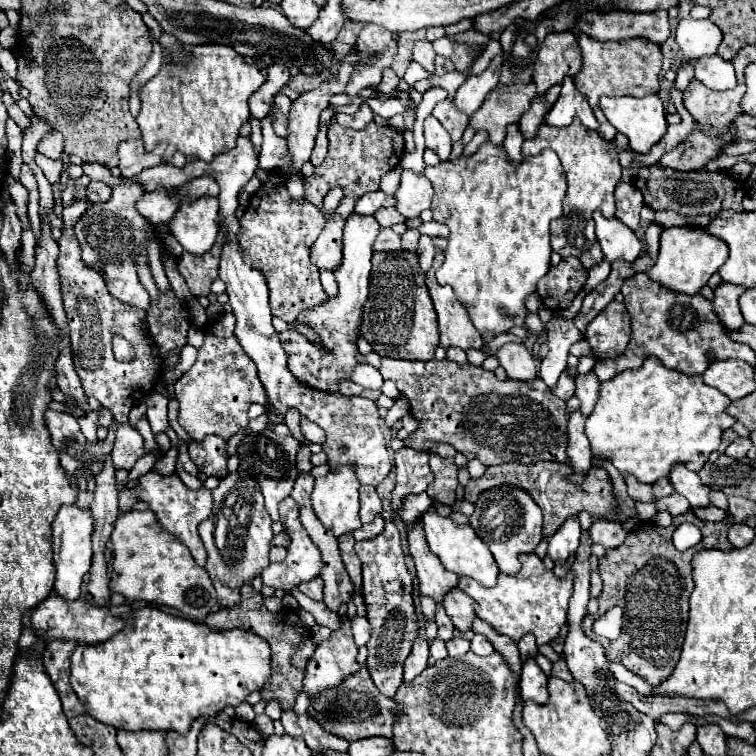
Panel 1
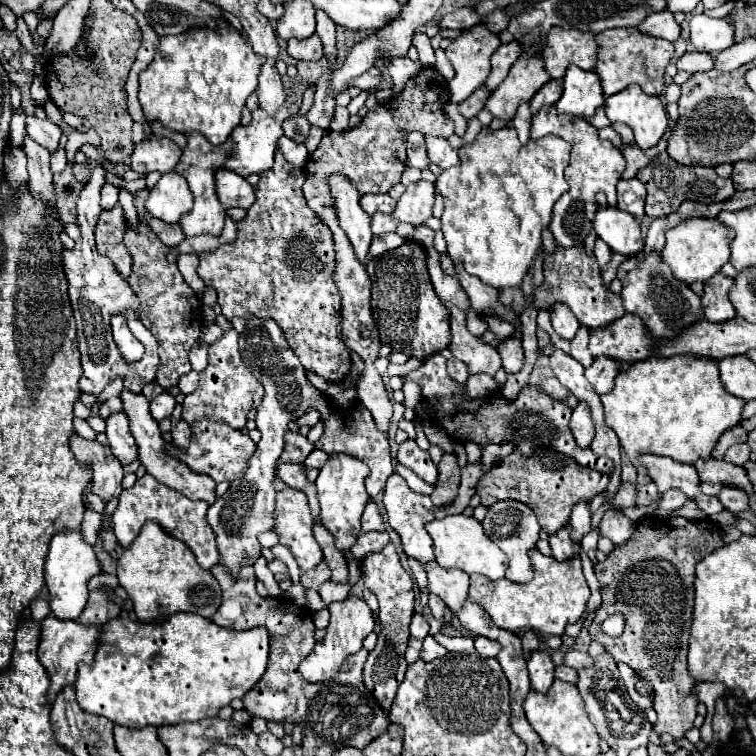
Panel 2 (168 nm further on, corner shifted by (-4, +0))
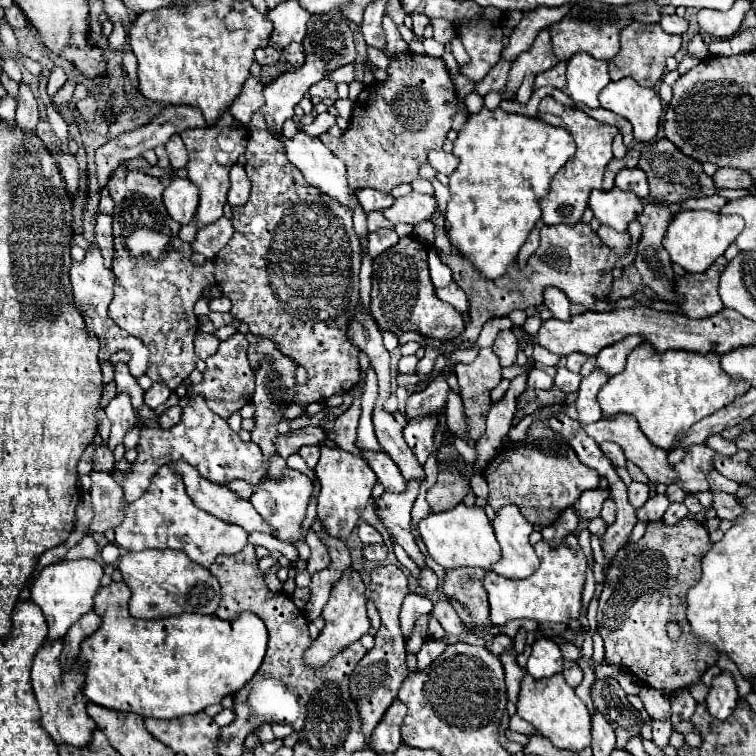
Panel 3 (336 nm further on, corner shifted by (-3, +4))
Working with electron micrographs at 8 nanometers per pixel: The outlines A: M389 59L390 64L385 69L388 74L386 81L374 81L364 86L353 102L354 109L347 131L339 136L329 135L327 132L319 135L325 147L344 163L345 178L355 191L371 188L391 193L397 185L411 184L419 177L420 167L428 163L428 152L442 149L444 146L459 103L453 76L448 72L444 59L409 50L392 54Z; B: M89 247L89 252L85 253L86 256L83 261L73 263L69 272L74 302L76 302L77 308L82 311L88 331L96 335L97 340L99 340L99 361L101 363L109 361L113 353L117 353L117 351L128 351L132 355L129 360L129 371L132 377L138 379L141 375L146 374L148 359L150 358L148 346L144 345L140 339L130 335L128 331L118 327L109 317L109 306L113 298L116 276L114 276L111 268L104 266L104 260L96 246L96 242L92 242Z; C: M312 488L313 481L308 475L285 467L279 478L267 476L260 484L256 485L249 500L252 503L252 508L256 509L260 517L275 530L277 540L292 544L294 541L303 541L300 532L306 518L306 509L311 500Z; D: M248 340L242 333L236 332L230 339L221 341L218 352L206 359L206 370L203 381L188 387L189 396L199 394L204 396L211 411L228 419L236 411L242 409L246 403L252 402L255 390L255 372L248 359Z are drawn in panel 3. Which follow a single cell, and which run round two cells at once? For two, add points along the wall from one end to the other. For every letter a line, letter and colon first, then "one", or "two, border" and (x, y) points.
A: one
B: one
C: one
D: one

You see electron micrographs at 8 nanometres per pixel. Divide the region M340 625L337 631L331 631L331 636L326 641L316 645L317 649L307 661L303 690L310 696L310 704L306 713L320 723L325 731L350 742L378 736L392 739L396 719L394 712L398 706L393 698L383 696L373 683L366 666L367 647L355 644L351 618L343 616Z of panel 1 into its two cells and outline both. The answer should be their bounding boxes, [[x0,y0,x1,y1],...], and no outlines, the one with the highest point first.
[[303,616,360,697],[306,646,398,742]]

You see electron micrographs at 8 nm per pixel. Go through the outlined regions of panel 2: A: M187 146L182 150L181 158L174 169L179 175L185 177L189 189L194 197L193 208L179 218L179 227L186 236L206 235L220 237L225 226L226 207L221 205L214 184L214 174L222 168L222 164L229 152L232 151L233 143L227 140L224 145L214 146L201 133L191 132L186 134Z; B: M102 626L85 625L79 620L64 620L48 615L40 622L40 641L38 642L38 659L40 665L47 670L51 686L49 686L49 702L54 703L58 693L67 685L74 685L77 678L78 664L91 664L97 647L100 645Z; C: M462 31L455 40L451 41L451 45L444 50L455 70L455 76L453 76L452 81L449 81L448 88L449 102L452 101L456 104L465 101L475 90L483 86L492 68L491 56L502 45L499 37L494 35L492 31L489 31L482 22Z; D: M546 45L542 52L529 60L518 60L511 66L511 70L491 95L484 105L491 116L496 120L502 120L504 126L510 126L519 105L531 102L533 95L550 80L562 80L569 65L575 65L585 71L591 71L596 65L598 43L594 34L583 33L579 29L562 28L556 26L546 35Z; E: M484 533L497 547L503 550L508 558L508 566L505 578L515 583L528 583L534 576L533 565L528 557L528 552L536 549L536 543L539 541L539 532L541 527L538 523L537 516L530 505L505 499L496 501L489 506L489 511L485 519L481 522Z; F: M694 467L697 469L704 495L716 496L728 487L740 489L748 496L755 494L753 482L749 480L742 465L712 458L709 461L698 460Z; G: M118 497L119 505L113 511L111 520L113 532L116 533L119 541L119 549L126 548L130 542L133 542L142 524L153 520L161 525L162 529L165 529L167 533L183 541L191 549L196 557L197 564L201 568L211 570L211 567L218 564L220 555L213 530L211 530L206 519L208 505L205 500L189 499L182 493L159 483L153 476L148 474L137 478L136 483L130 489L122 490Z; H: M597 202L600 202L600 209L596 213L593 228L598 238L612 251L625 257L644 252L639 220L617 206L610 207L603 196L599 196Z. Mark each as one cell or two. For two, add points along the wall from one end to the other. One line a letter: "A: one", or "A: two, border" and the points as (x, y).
A: one
B: one
C: one
D: two, border (539, 55), (543, 62), (544, 70), (551, 79)
E: one
F: one
G: one
H: one

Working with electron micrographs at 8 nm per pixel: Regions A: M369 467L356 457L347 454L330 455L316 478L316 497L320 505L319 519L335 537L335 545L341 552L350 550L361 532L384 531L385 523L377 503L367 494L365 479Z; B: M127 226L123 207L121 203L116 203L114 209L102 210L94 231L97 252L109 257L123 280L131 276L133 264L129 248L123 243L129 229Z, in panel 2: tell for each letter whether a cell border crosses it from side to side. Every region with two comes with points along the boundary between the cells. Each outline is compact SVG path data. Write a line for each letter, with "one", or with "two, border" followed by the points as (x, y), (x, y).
A: two, border (370, 498), (360, 516), (362, 531)
B: one

